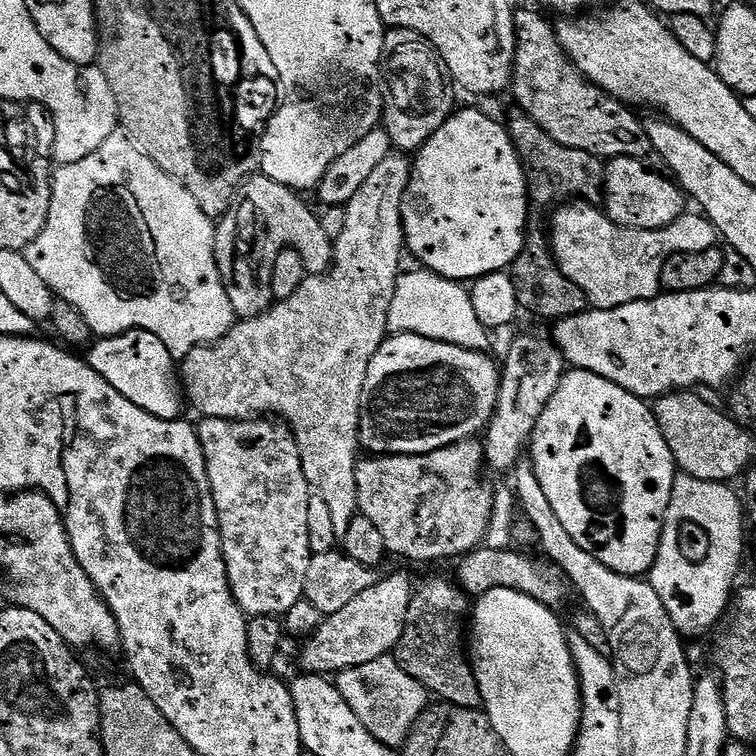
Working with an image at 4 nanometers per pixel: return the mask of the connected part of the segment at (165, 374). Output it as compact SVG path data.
M141 328L124 332L121 336L105 336L97 339L87 349L86 359L91 366L122 398L134 402L142 410L154 414L154 418L179 420L186 412L186 397L180 383L177 357L162 346L162 338Z

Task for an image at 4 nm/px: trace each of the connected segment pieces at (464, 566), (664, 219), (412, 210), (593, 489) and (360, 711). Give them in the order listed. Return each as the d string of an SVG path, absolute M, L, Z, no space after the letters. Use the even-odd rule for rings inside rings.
M481 546L459 561L460 569L457 570L455 579L472 598L484 596L490 590L505 588L506 590L518 590L542 602L547 608L560 610L560 607L567 602L568 595L572 596L574 592L567 574L547 558L534 560L530 556L522 556L512 551L511 547Z
M629 156L607 161L602 204L606 209L606 214L615 224L620 224L624 228L654 230L670 226L670 222L685 215L684 200L686 201L686 196L680 185L667 175L664 177L659 176L656 172L651 172L647 168L648 166L645 161L635 160Z
M464 108L453 111L448 117L447 122L430 137L425 144L418 149L412 160L412 177L408 183L408 189L402 202L402 222L404 223L404 243L407 251L412 252L421 260L423 267L427 271L435 272L438 276L445 276L447 280L457 282L471 282L477 280L479 276L485 276L491 272L502 272L511 268L512 264L518 258L520 251L525 245L525 233L529 225L530 201L528 196L527 180L524 177L523 166L520 164L520 158L516 153L516 148L508 135L507 127L503 123L491 120L484 112L479 112L476 108Z
M568 370L565 371L562 382L558 382L558 390L554 390L554 398L550 398L550 402L546 402L546 410L542 410L542 418L538 418L536 429L532 431L530 456L531 452L530 463L533 471L536 472L538 482L541 483L542 491L546 494L551 509L554 510L555 514L558 514L559 521L562 522L562 526L566 528L567 533L570 534L574 542L582 550L592 554L602 566L609 567L610 570L616 571L620 575L639 578L647 577L656 561L658 546L664 529L664 519L668 513L674 482L678 475L676 460L672 456L670 446L666 446L666 438L662 438L662 430L656 421L655 411L639 396L622 390L622 386L618 386L598 374Z
M395 655L374 658L366 666L354 666L335 677L336 689L346 698L350 710L368 727L370 734L388 748L399 749L410 734L412 724L430 707L430 694L396 661Z

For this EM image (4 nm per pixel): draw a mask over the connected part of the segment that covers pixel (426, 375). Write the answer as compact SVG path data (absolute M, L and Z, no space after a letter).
M409 332L389 335L378 354L374 354L370 370L366 370L360 403L361 449L373 457L425 456L427 452L457 444L460 440L473 439L487 429L489 420L496 413L500 374L497 361L495 364L484 352Z

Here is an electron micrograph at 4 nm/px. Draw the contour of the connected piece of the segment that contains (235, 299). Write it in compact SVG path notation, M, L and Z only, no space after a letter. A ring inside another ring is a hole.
M257 174L249 175L241 183L236 192L231 212L219 219L216 229L216 265L224 283L226 294L230 298L230 306L234 306L240 320L249 320L268 311L274 303L270 278L274 274L274 262L284 248L295 248L296 253L307 264L309 273L314 276L323 276L332 267L333 237L324 229L324 221L319 215L308 209L299 191L282 186L282 182L274 182L269 176Z

